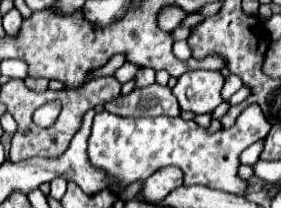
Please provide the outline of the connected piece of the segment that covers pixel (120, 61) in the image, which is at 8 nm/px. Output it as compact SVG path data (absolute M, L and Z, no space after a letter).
M122 54L113 56L105 66L99 68L99 70L89 73L87 81L101 76L113 76L116 70L120 68L125 63L125 61L125 56Z

